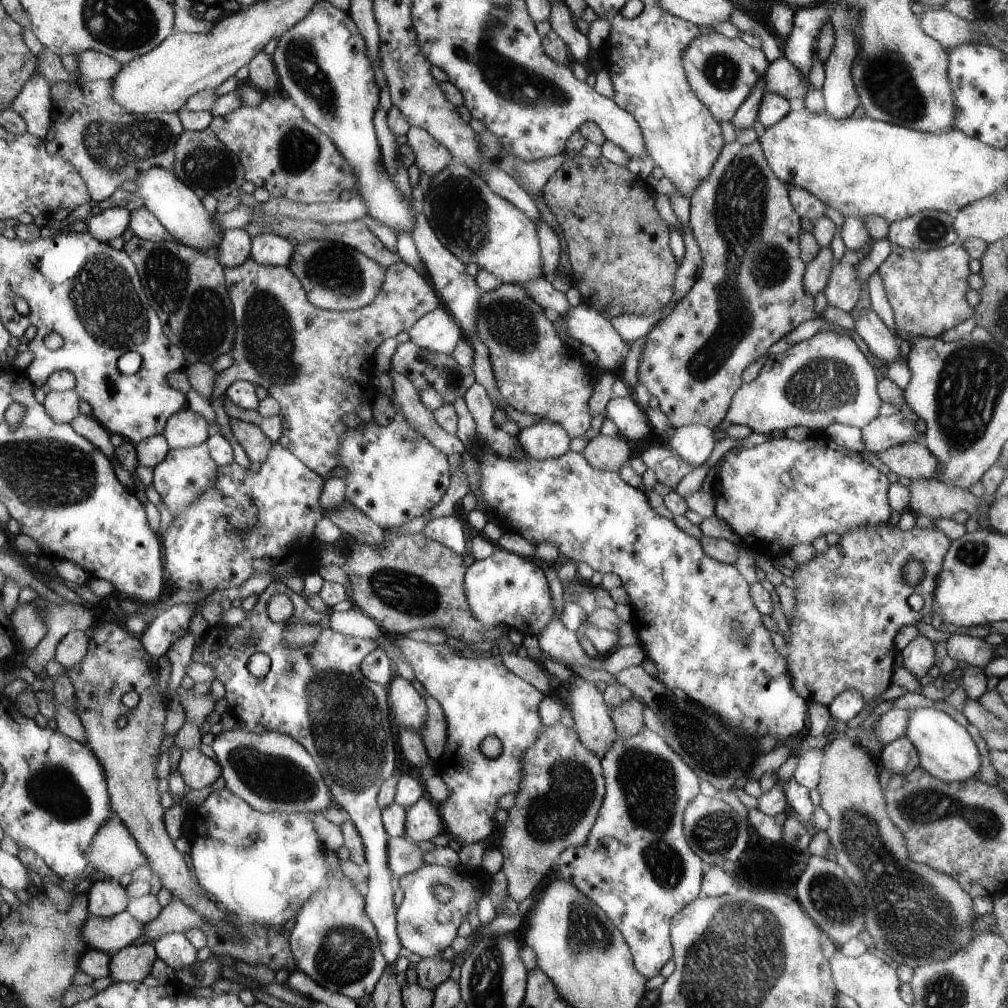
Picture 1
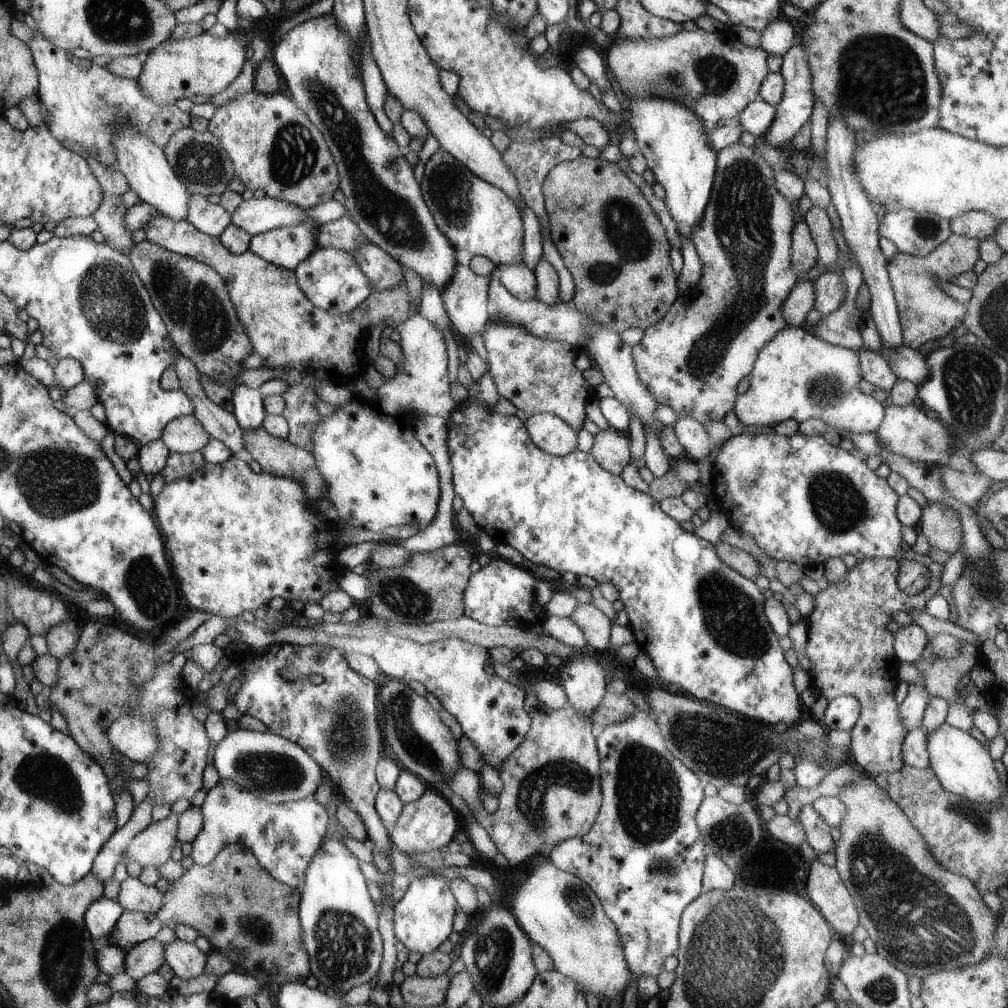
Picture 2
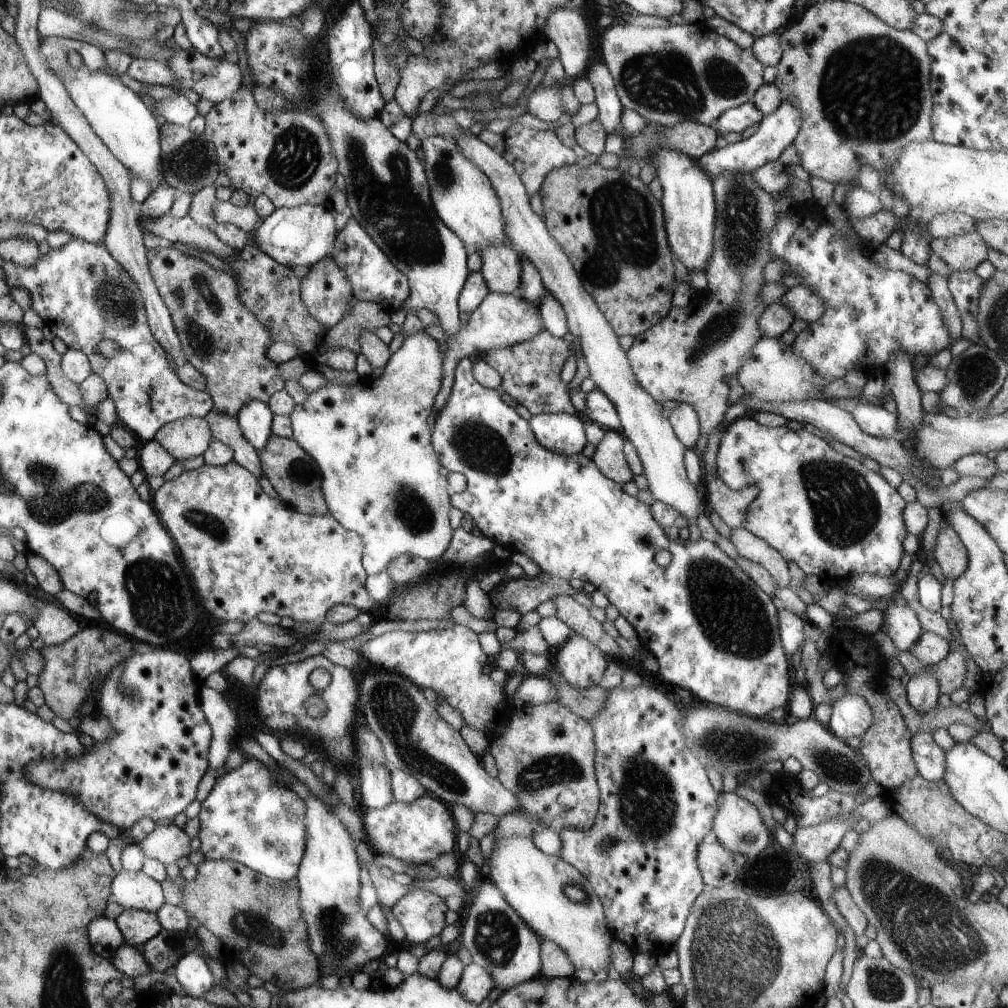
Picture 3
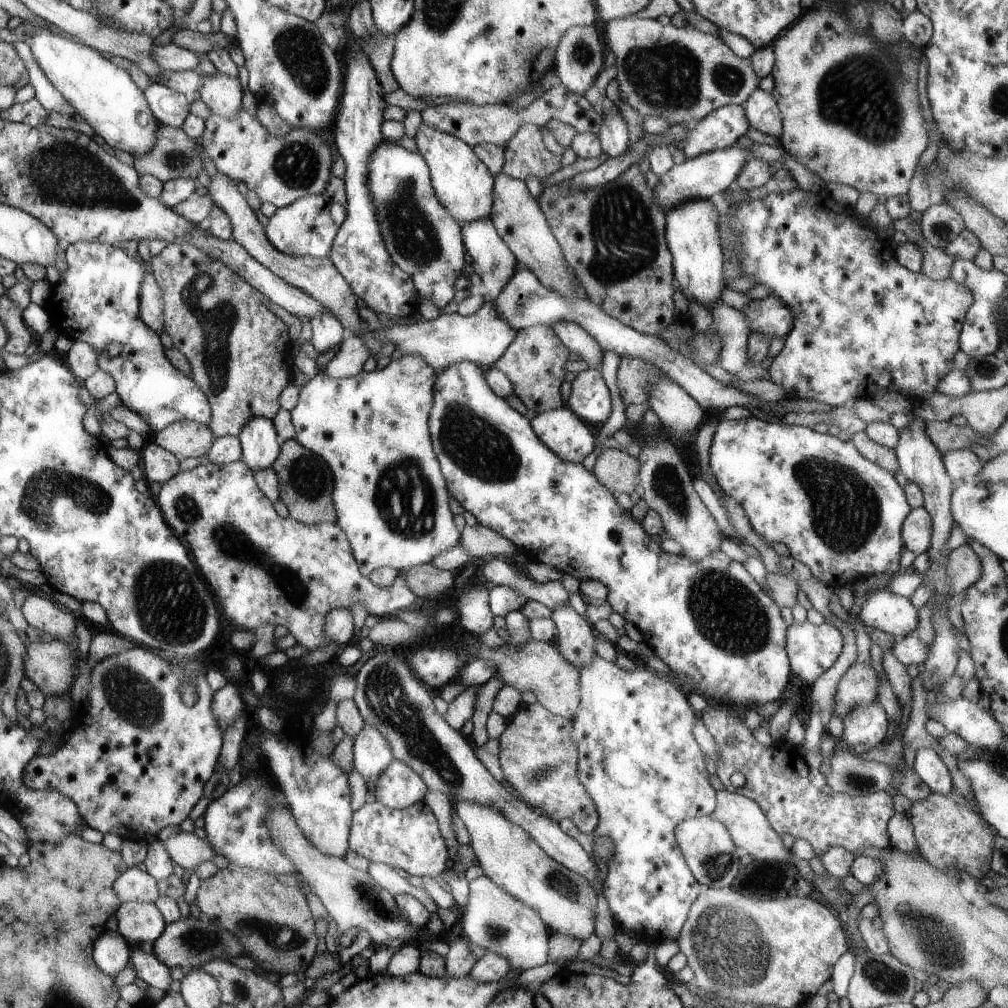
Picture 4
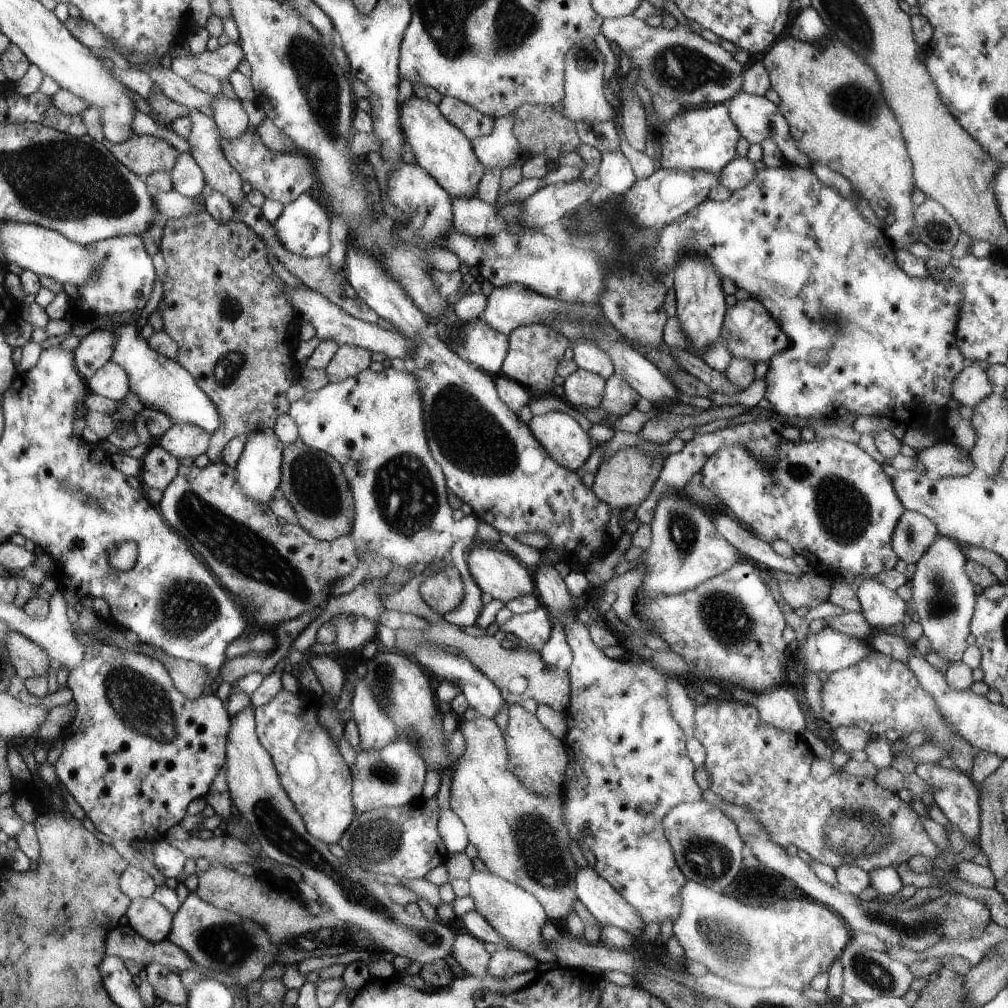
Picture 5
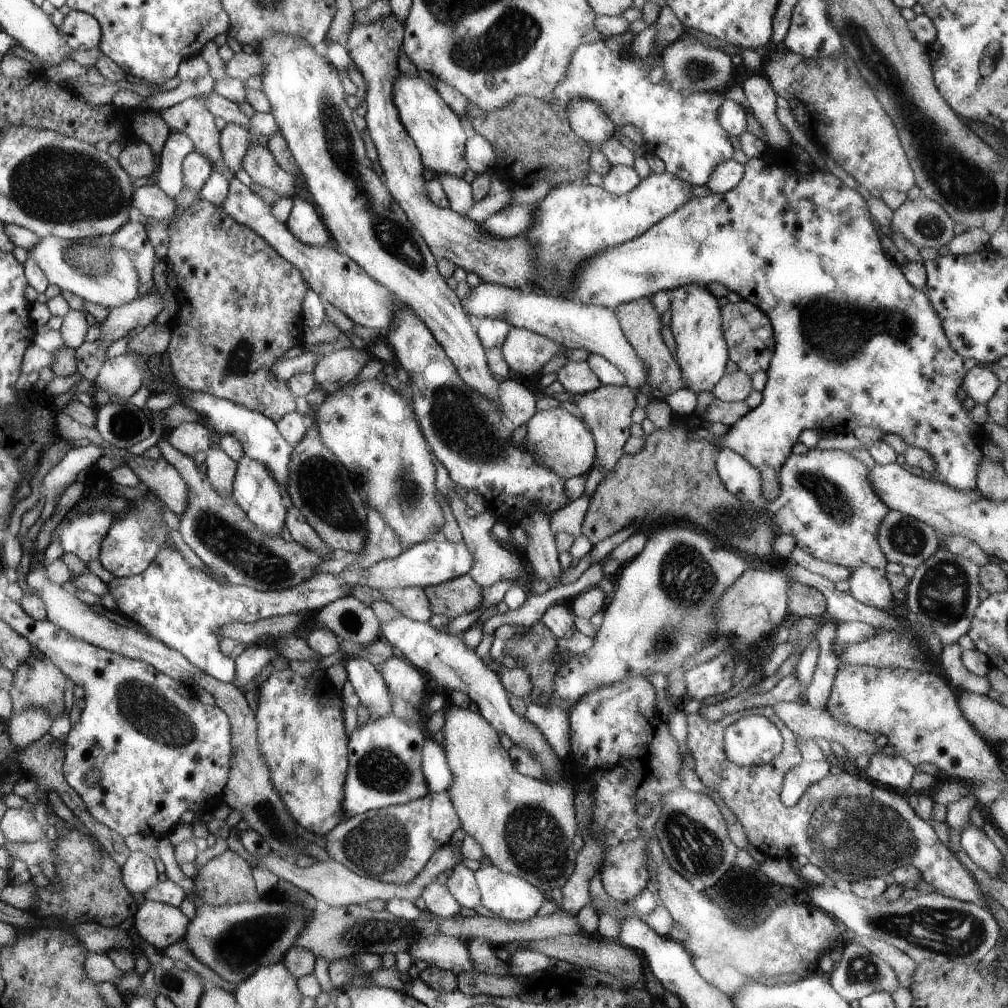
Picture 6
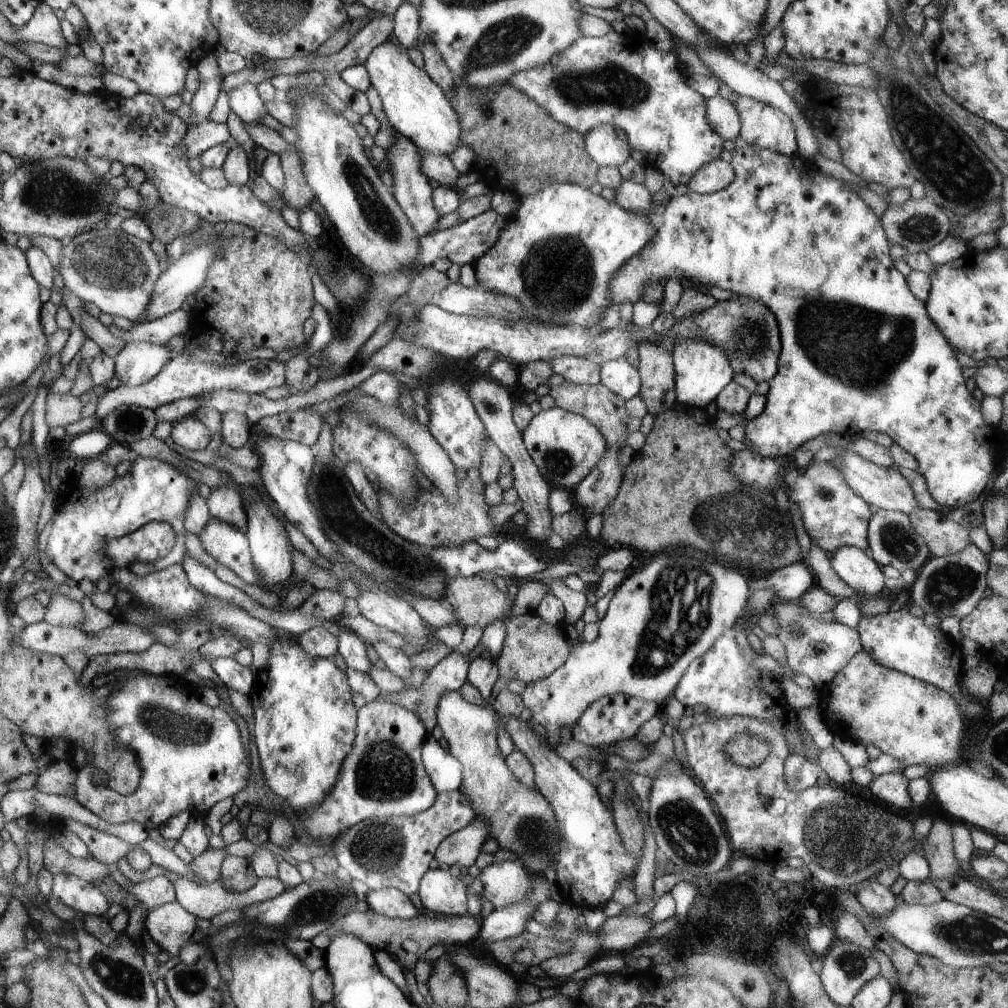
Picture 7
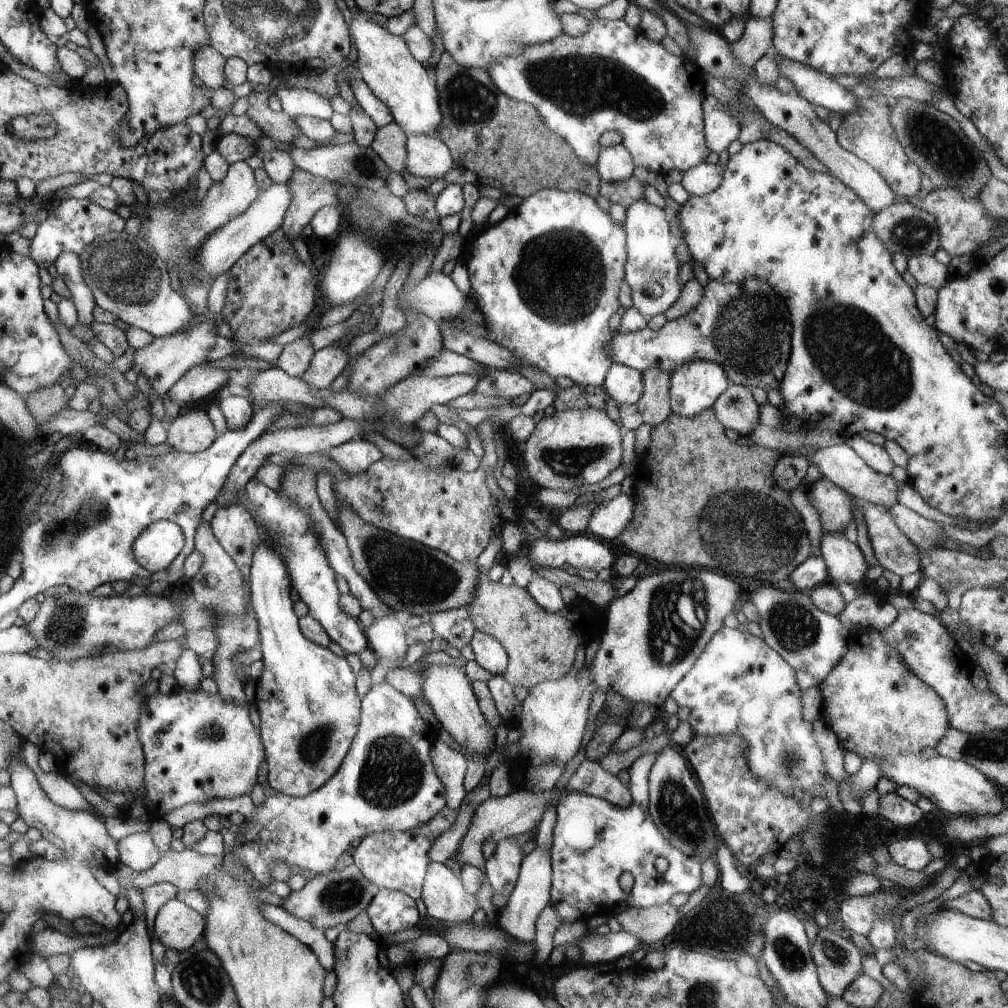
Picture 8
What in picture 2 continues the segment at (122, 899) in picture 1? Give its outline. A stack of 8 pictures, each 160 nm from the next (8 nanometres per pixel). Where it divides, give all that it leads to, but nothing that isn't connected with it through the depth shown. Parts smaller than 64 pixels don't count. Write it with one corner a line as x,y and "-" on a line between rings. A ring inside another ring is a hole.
106,896
98,898
98,902
94,902
85,914
85,926
93,940
110,942
117,923
125,912
116,900
110,900

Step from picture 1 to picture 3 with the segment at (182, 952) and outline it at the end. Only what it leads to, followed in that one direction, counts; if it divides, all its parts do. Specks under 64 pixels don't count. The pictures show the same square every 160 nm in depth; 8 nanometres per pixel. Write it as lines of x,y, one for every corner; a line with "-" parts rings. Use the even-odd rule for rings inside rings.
190,951
182,955
173,967
177,981
192,997
200,999
206,991
214,986
208,964
196,952

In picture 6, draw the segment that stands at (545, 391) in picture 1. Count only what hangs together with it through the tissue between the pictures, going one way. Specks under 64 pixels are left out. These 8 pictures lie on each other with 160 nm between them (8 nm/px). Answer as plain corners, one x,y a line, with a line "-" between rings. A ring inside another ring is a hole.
512,327
501,344
509,369
524,378
541,377
545,364
560,357
563,348
552,339
522,327

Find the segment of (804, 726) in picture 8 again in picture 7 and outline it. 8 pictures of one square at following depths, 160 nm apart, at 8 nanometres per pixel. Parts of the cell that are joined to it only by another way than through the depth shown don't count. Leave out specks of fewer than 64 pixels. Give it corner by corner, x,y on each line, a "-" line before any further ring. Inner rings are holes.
722,634
711,649
701,657
695,658
685,670
681,679
678,681
672,697
677,698
690,711
696,704
708,706
707,714
713,714
710,719
731,717
734,715
746,715
772,723
782,734
789,746
789,751
794,754
789,741
787,740
787,712
789,711
786,699
783,697
783,690
780,682
771,673
757,670
752,662
748,664
742,652
738,649
738,644
730,634

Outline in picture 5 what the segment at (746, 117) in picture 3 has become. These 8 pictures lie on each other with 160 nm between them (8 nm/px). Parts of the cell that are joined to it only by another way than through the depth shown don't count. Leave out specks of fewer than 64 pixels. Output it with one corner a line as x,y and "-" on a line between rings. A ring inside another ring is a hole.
728,103
717,105
707,105
689,109
682,108
672,121
668,123
659,122
658,116
653,110
653,114
648,117
648,130
655,134
660,140
664,155
661,161
662,169
694,170
700,169
705,171
714,171
720,173
721,170
736,156
736,144
740,140
740,131
730,118

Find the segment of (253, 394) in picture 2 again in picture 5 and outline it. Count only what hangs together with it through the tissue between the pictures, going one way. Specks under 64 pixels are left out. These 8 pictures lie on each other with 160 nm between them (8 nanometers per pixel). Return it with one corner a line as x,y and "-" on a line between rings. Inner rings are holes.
273,429
266,431
254,430
244,439
244,448
237,462
236,470
243,493
259,503
269,502
281,486
281,466
284,460
285,444
277,437

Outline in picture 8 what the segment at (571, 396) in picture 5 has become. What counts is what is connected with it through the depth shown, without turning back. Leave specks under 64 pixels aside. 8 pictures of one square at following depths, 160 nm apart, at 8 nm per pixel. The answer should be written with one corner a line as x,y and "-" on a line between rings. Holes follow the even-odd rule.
540,189
538,192
522,199
521,204
512,208
504,220
491,226
489,225
484,230
478,232
478,234
474,234
471,239
466,239
464,250
460,252
460,255
466,264
471,287
475,290
476,306
485,316
488,327
487,339
489,341
508,348
524,364
534,365
536,368
549,374
553,379
558,378
558,376
564,376
564,378
570,378
576,385
603,386
606,373
614,364
613,360
607,355
609,342
612,338
612,332
608,327
608,320
620,308
618,293
620,282
625,277
627,234
625,228
616,223
610,217
608,211
600,208
595,198
577,190

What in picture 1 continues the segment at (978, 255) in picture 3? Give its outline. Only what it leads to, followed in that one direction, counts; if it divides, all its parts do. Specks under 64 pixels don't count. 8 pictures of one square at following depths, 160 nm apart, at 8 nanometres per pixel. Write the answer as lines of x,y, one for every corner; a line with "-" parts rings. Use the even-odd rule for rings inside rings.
962,241
932,251
911,250
892,245
890,256
884,260
877,272
884,281
884,290
894,311
896,334
900,340
940,337
951,328
973,317
974,309
966,302
966,292
971,290
968,284
968,278
972,274
969,270
969,262
971,259

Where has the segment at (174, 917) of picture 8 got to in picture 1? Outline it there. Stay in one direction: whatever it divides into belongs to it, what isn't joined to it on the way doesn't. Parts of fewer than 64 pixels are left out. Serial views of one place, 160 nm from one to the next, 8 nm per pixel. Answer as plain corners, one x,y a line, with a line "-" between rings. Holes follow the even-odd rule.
127,911
110,918
90,915
83,926
82,940
88,949
105,951
113,956
117,951
132,945
145,933
145,925

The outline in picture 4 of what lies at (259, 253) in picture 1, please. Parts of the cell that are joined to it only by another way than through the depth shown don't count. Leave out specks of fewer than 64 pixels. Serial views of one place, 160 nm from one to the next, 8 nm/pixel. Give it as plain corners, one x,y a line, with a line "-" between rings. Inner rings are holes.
306,195
292,205
276,209
264,227
265,235
270,244
281,253
290,256
310,255
314,258
326,258
339,226
334,222
329,211
330,202
322,195

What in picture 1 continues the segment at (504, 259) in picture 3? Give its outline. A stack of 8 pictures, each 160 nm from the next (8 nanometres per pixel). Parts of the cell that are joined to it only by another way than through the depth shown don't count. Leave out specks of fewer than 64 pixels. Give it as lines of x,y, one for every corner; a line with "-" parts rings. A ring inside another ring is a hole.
536,278
532,282
528,282
526,286
522,286
526,290
526,294
542,308
546,313
557,317
564,316
570,308
573,308
565,296
558,292
551,284
549,278

